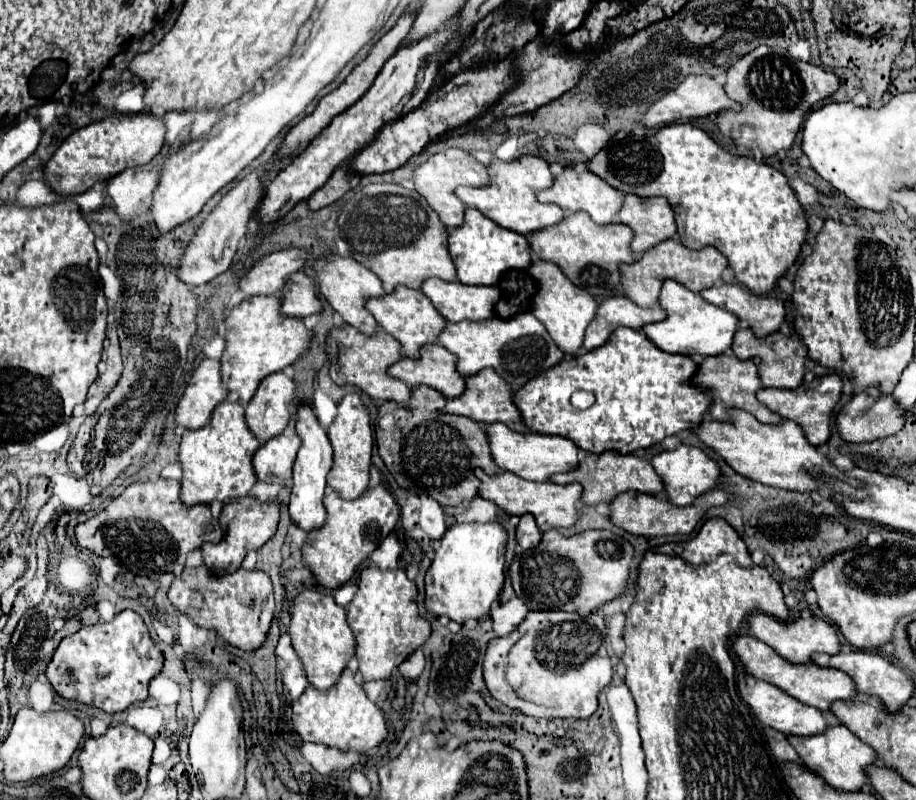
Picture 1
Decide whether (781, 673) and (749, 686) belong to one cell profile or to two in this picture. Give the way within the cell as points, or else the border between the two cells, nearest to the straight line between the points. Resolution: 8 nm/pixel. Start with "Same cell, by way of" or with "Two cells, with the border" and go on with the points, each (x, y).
Two cells, with the border (746, 673), (750, 673), (758, 678), (758, 680), (764, 680), (764, 682), (769, 682), (781, 688), (790, 696), (802, 702), (802, 704), (807, 704)

